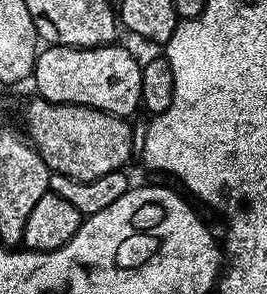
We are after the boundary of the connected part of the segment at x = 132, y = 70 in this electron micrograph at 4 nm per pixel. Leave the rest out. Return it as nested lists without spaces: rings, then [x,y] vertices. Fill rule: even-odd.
[[[121,44],[95,46],[94,48],[74,48],[73,46],[45,45],[36,56],[35,93],[48,102],[57,102],[67,106],[89,106],[95,110],[104,110],[108,114],[129,116],[141,109],[142,72],[141,59],[136,59]]]

